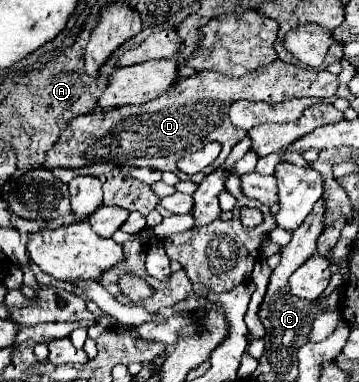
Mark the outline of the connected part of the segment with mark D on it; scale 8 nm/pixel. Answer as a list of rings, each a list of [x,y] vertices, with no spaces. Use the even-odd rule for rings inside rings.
[[[281,59],[247,73],[245,77],[227,77],[217,71],[197,71],[187,79],[179,79],[169,93],[145,103],[123,105],[107,111],[95,111],[73,117],[59,141],[45,155],[43,167],[79,169],[95,163],[151,167],[157,171],[173,171],[179,179],[187,177],[177,169],[177,161],[195,153],[209,141],[223,143],[229,155],[233,145],[241,141],[241,129],[229,121],[229,105],[237,99],[253,99],[267,103],[283,103],[301,97],[333,97],[337,91],[337,75],[329,71],[309,71]]]

